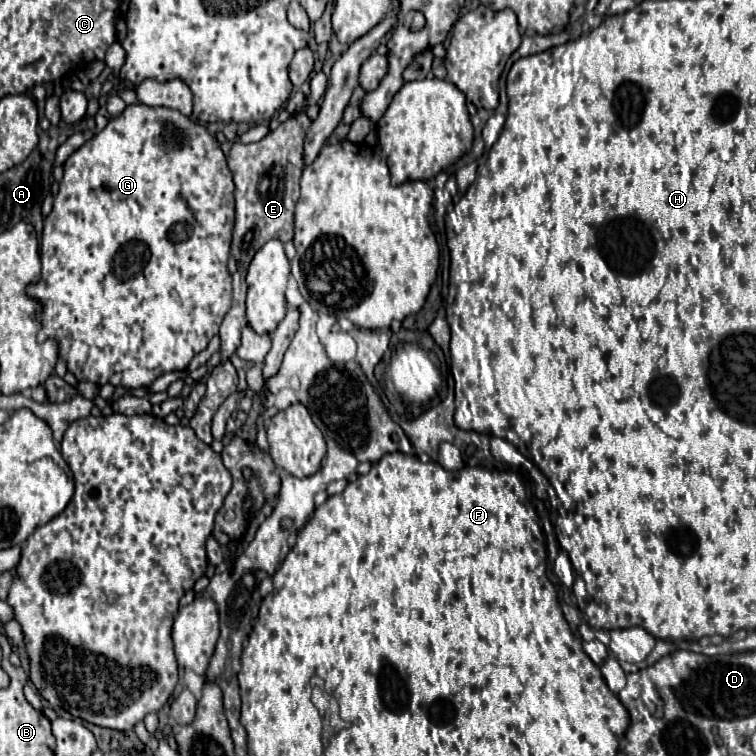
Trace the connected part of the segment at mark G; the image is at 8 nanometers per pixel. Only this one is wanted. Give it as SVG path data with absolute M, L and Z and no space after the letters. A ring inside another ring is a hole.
M134 104L128 106L118 118L112 118L108 122L108 126L104 130L100 130L92 140L88 140L82 148L78 148L64 164L64 178L60 182L60 190L58 196L54 198L54 206L52 212L48 214L48 218L44 220L44 232L42 232L42 244L40 244L40 260L42 260L42 276L38 282L28 284L26 292L30 298L38 300L42 306L40 312L40 322L42 328L38 332L38 340L44 342L48 338L58 342L58 354L60 358L66 362L68 370L78 378L78 380L90 380L98 386L102 386L104 382L112 384L112 386L124 386L124 388L140 388L140 386L152 386L152 382L156 378L160 378L166 372L174 372L174 370L186 370L186 366L190 364L190 360L200 354L210 338L218 332L226 312L230 310L232 304L232 276L228 272L228 252L230 252L230 242L232 242L232 226L234 226L234 196L232 196L232 182L230 186L226 184L210 184L208 182L208 190L218 190L218 200L214 194L212 206L204 212L196 212L192 214L188 208L188 202L184 200L182 194L182 186L180 180L186 178L188 174L202 174L202 176L230 176L230 170L226 166L226 158L222 154L222 150L218 148L216 140L206 132L206 128L198 122L194 122L192 118L182 116L176 110L168 110L168 108L148 108L144 104ZM132 242L140 242L144 244L144 252L132 252L132 248L128 248ZM136 256L136 260L132 262L130 258Z

